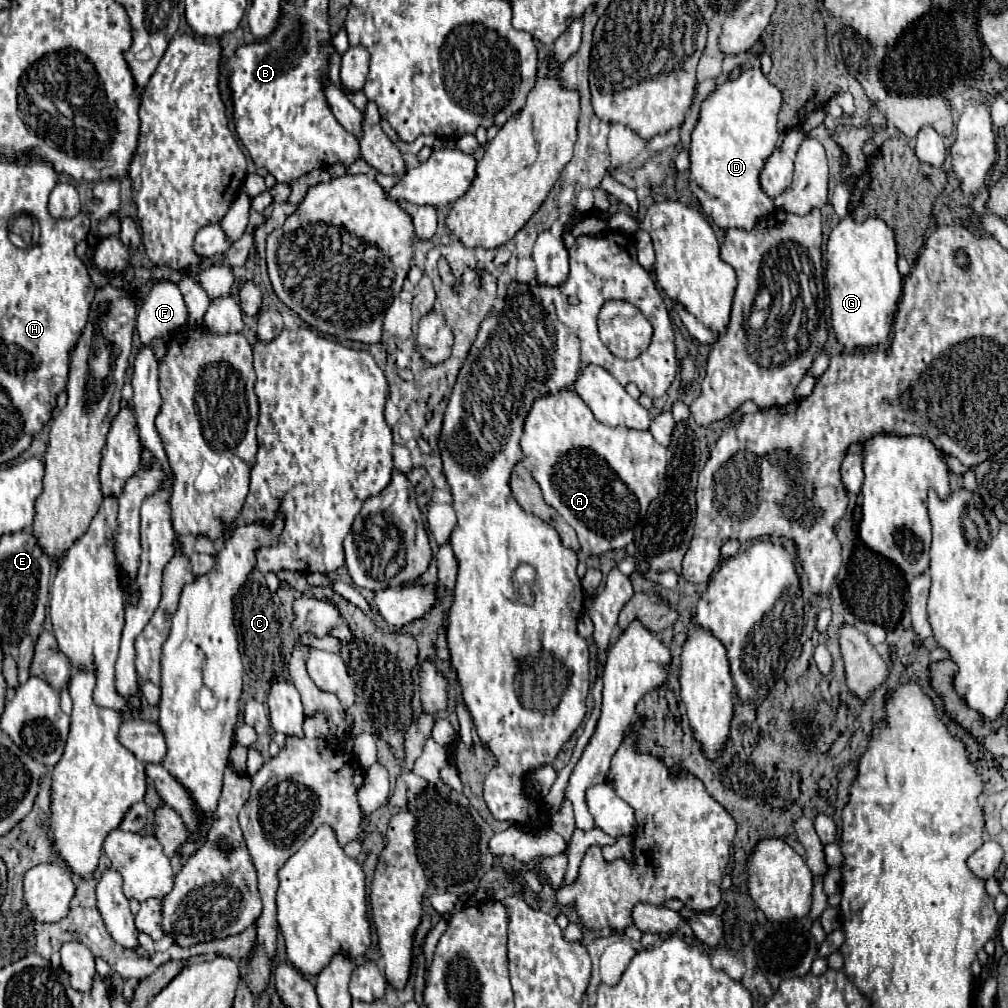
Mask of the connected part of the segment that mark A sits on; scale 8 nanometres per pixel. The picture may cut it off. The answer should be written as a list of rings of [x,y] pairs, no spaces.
[[[569,388],[557,390],[555,394],[543,394],[533,402],[523,422],[521,452],[525,468],[539,484],[545,502],[555,508],[569,526],[573,526],[581,542],[581,552],[591,556],[621,550],[633,542],[635,524],[645,516],[651,500],[659,492],[661,480],[665,478],[665,446],[661,446],[649,430],[597,422],[591,408]]]

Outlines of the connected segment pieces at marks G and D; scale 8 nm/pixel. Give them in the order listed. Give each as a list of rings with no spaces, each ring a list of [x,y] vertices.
[[[845,216],[829,234],[825,276],[831,300],[831,326],[837,342],[849,350],[887,342],[901,296],[893,230],[879,218],[857,224],[851,216]]]
[[[761,68],[743,70],[737,80],[719,86],[701,106],[701,116],[691,136],[689,188],[693,182],[693,194],[701,210],[721,230],[753,230],[765,214],[775,210],[761,188],[759,174],[777,148],[779,108],[781,92],[767,80]]]

